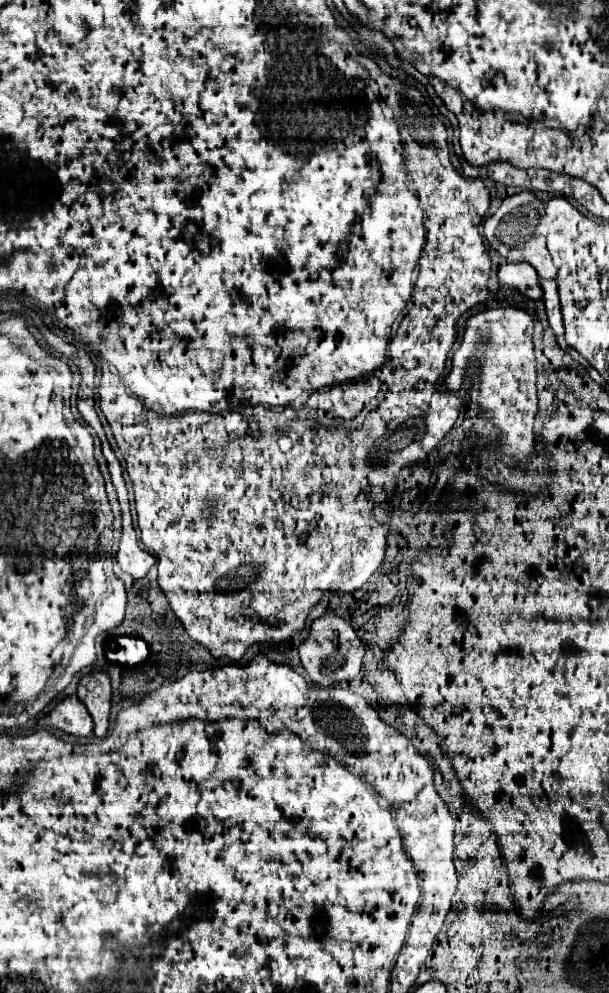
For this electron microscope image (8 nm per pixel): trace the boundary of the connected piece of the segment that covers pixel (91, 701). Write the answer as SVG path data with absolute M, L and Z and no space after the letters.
M104 672L86 674L78 686L78 698L94 718L94 736L106 736L110 716L110 678Z

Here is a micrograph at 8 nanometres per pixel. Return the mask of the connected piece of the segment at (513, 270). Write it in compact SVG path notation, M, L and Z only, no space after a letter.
M502 262L500 268L498 268L498 280L500 280L500 284L506 284L506 286L518 290L522 296L526 296L530 300L540 300L542 298L542 288L538 284L538 274L526 262L520 262L520 264Z

